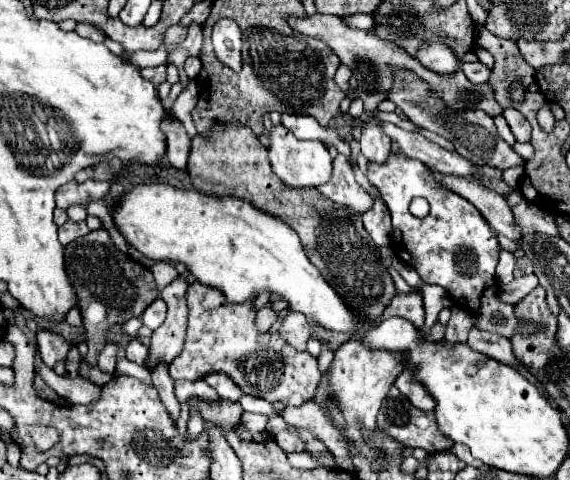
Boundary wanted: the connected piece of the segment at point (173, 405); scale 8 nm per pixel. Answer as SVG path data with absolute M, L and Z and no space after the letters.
M159 361L155 367L151 367L151 381L153 387L159 391L159 397L163 401L163 405L167 407L167 411L171 411L173 419L179 417L179 401L173 395L173 379L169 375L169 365Z

